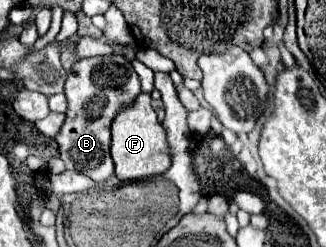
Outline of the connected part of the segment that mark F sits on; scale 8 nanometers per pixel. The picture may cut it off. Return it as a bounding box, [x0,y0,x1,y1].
[112,93,172,181]

